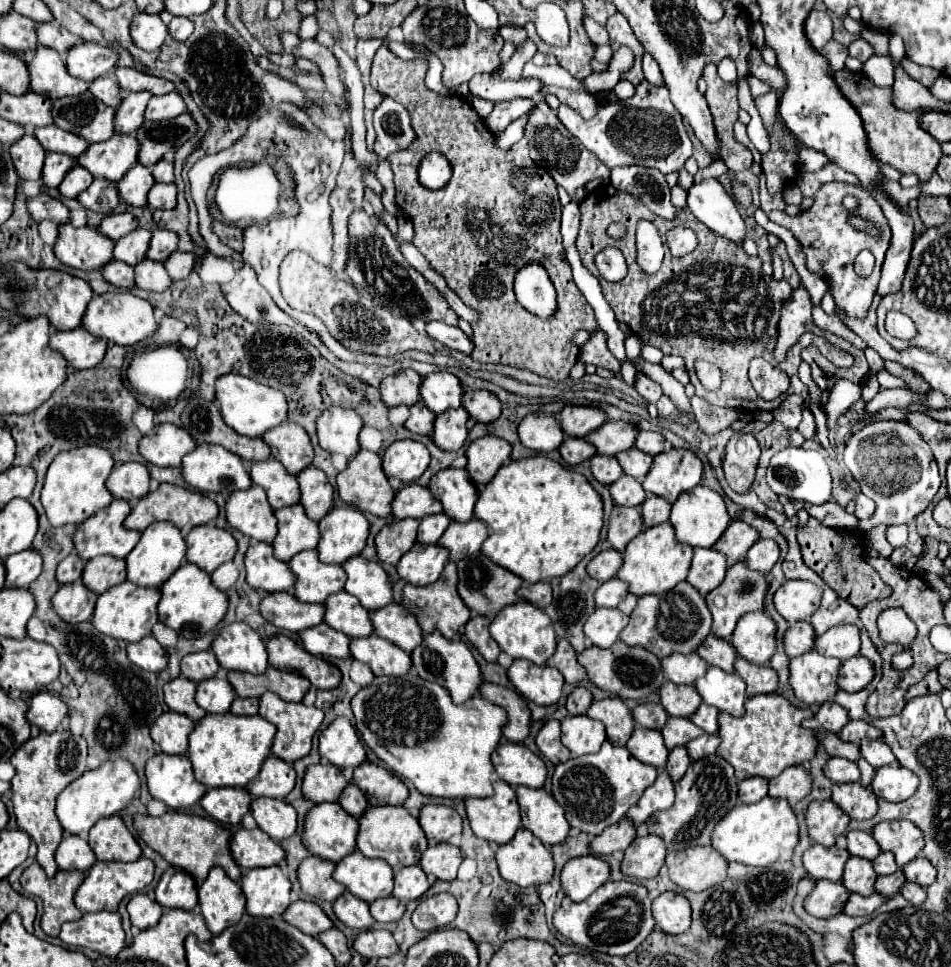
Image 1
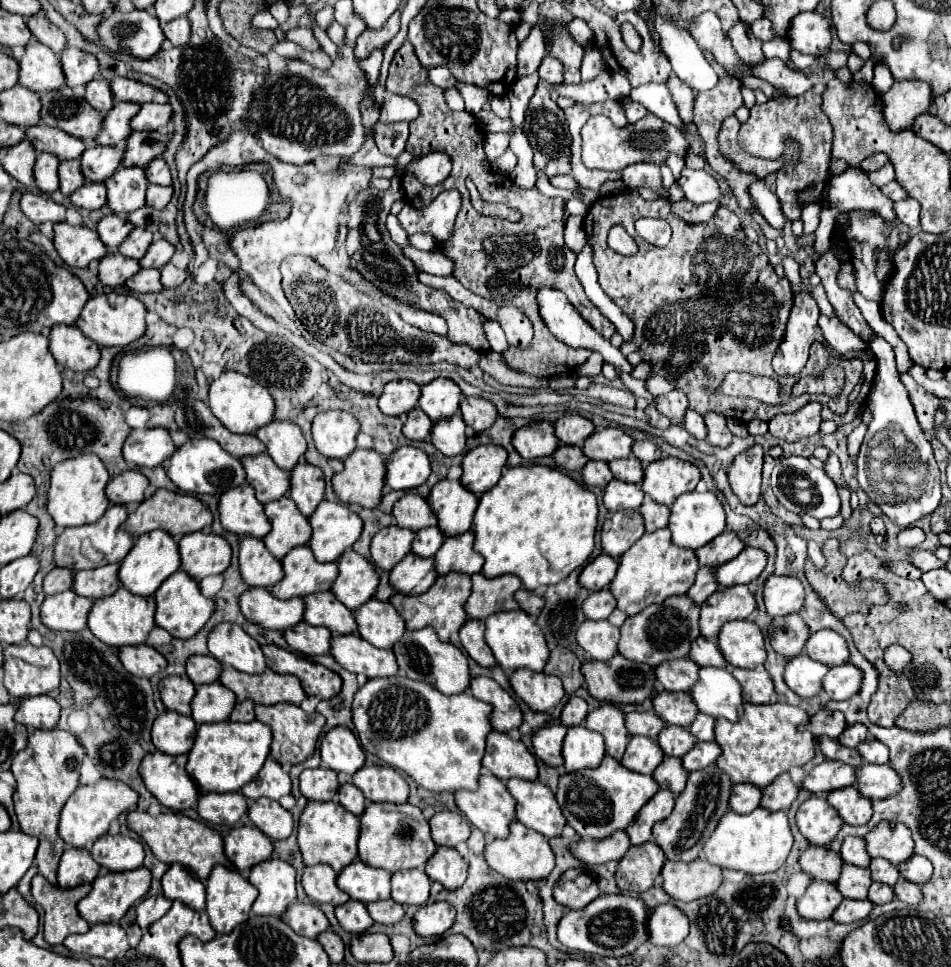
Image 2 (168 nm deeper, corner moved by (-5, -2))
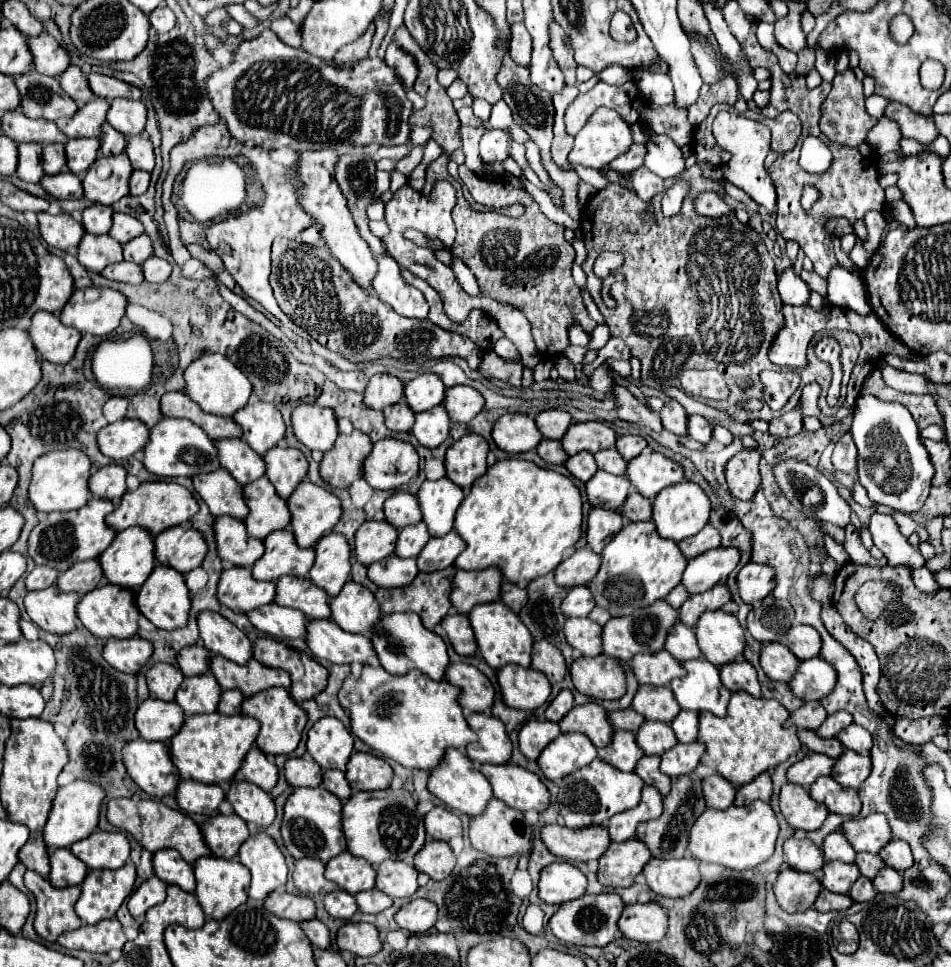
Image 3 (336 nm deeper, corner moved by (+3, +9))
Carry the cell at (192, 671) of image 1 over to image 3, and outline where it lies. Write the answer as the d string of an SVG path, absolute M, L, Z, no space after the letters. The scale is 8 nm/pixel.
M202 645L184 647L178 653L178 667L182 669L182 673L186 677L204 675L210 669L210 657L212 657L212 653L206 647L202 647Z

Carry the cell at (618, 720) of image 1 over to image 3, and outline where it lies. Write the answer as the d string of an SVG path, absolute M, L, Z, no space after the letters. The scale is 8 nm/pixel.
M594 701L572 707L560 721L562 733L584 733L596 747L610 745L614 727L608 723L608 713Z

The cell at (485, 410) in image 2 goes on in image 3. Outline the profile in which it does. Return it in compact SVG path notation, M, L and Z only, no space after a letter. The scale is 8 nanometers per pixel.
M454 385L446 389L446 397L442 401L450 421L470 423L484 407L484 397L470 385Z

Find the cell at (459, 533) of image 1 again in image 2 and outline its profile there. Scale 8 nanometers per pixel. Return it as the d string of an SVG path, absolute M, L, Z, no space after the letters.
M472 530L458 534L458 536L448 536L444 540L440 552L436 552L436 556L434 556L438 574L442 576L446 572L464 572L464 574L480 572L480 568L484 564L484 556L480 556L472 548L472 544L474 544Z

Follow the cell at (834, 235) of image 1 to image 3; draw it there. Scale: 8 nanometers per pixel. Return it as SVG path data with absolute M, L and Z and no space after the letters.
M722 111L714 119L712 131L718 145L732 153L732 159L724 165L724 179L736 185L738 189L746 191L758 205L766 207L768 211L773 211L776 208L776 190L764 167L764 159L770 151L770 129L760 121Z

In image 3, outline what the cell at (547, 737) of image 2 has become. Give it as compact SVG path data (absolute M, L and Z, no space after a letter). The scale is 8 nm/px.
M530 719L522 725L518 733L518 749L528 759L534 761L542 749L560 735L560 725L552 721L536 721Z

